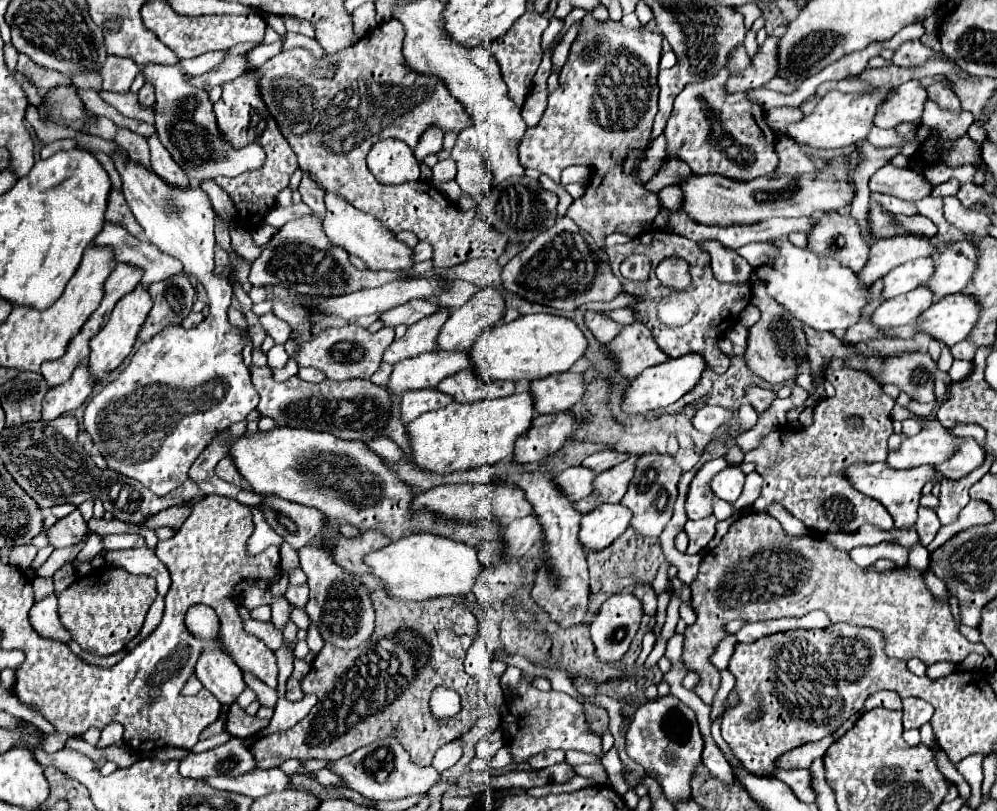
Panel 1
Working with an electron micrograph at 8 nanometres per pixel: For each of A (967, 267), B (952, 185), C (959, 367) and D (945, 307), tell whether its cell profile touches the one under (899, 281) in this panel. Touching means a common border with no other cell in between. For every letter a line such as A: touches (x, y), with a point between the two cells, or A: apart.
A: touches (932, 272)
B: apart
C: apart
D: apart

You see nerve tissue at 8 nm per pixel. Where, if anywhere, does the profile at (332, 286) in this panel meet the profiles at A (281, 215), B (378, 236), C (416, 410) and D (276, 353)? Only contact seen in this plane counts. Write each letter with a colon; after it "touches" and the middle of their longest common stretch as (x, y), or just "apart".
A: touches (295, 218)
B: touches (330, 240)
C: apart
D: apart

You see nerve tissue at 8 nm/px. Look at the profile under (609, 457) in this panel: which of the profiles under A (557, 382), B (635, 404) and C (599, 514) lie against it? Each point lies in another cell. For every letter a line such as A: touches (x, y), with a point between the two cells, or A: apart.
A: apart
B: apart
C: apart

